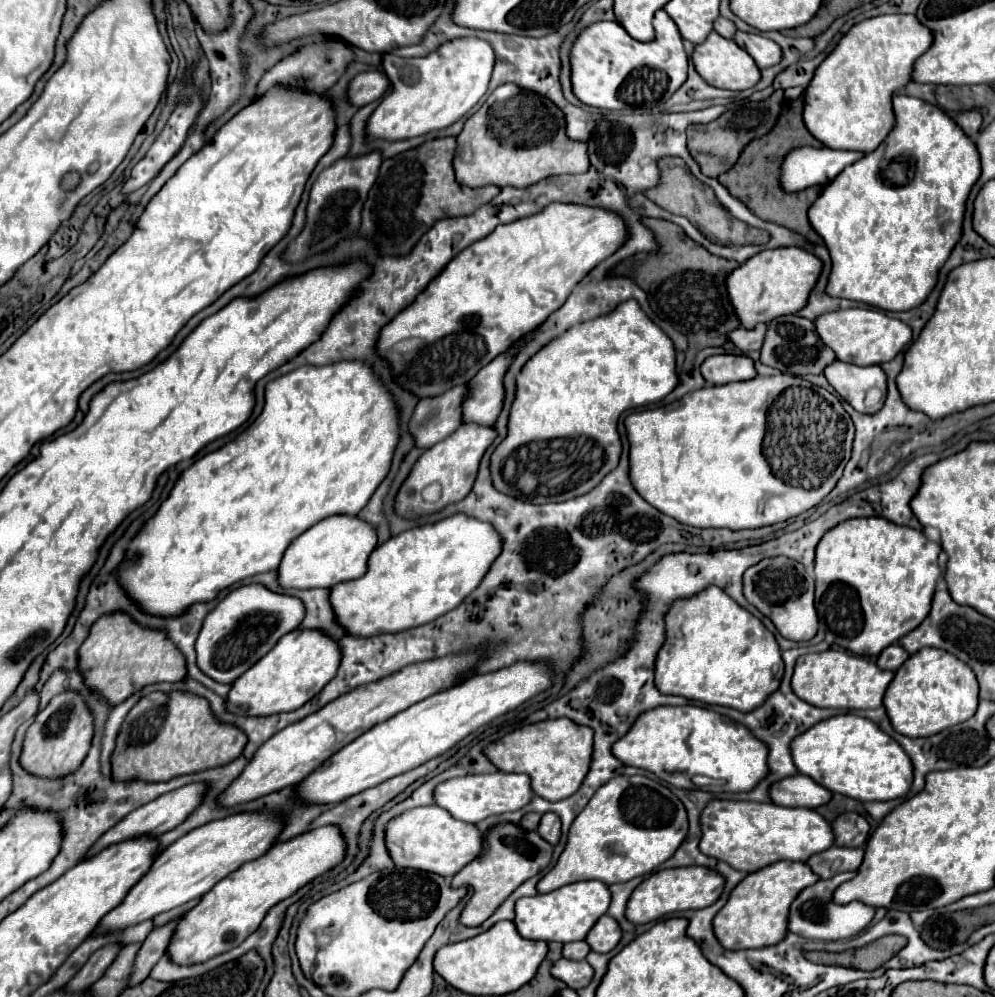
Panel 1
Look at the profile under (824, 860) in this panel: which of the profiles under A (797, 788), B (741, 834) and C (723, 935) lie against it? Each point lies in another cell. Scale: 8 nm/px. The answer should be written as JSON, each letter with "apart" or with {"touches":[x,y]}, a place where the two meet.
{"A":"apart","B":{"touches":[818,852]},"C":{"touches":[812,870]}}

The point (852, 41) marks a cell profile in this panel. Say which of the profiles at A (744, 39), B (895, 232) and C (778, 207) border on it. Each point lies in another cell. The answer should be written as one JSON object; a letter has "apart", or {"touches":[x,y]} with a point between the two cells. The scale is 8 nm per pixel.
{"A":"apart","B":{"touches":[891,126]},"C":{"touches":[806,127]}}

